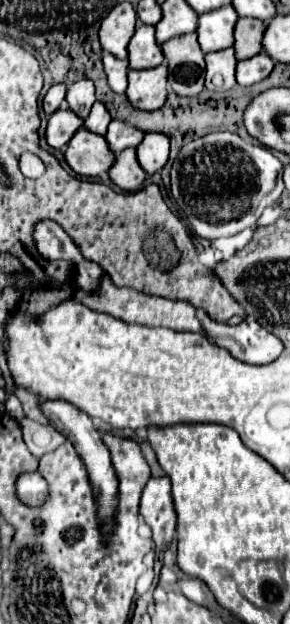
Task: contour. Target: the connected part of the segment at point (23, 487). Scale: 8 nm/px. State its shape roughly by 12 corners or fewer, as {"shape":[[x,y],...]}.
{"shape":[[38,471],[16,479],[16,495],[24,505],[48,499],[48,483]]}

